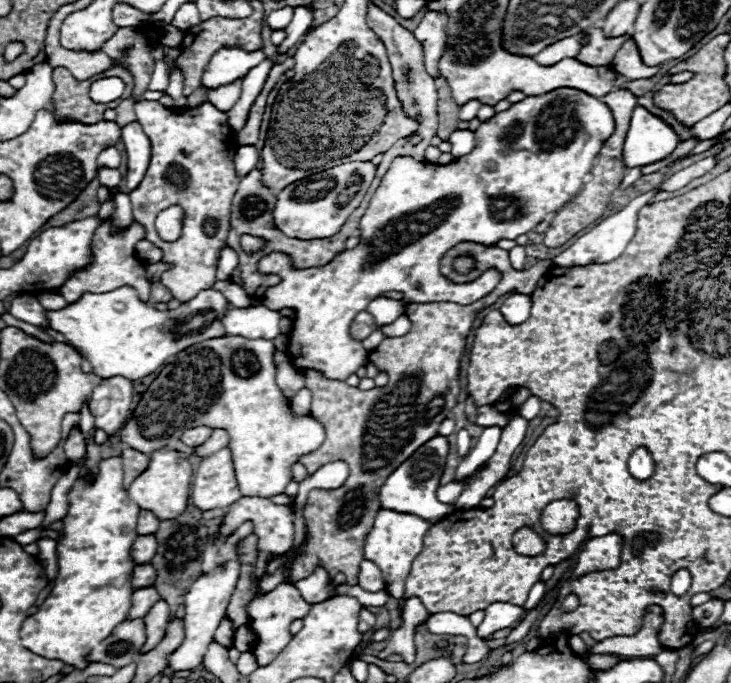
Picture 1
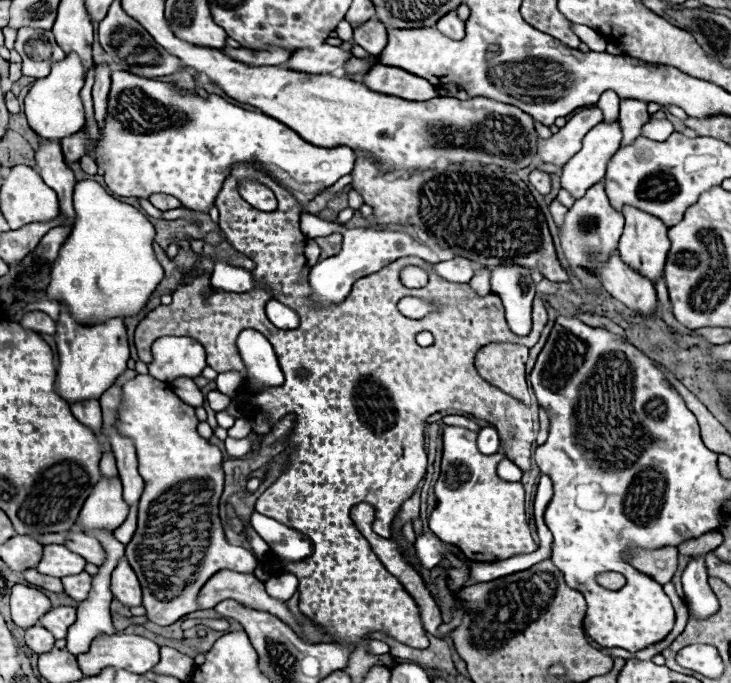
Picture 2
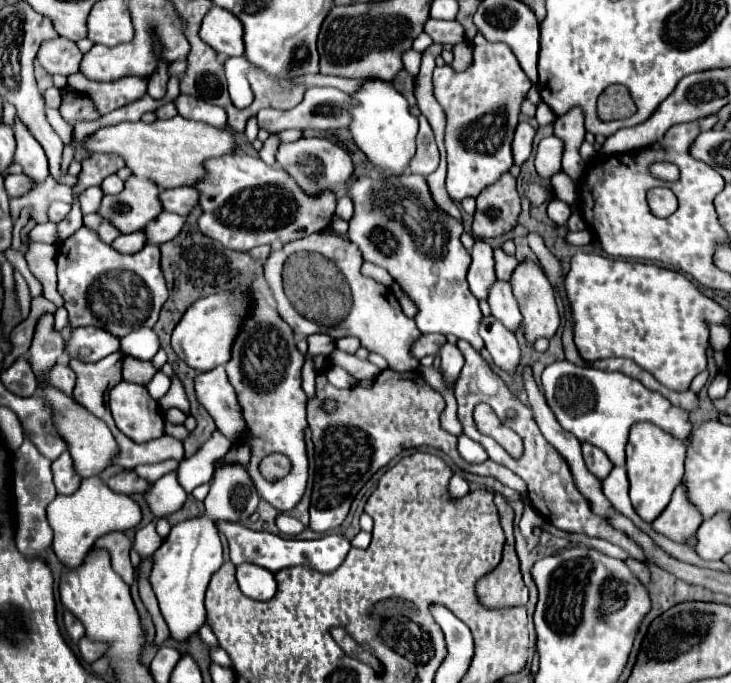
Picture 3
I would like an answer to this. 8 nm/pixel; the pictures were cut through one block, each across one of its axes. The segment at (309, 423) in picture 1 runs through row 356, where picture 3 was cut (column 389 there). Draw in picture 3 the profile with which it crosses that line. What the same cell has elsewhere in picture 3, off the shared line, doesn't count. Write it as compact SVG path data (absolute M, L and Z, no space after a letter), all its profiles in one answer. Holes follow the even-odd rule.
M366 174L354 180L348 192L354 202L354 216L348 222L348 238L358 244L366 262L386 268L412 298L418 308L414 322L422 334L454 334L456 338L468 340L476 350L482 350L484 342L476 330L482 312L466 282L470 254L460 242L464 226L436 206L426 178L420 174Z

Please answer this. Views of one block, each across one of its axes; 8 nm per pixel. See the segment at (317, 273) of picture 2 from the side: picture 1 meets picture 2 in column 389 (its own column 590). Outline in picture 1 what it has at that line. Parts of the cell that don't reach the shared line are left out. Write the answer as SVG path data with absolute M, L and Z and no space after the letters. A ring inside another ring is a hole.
M660 190L646 192L646 194L638 196L638 198L634 198L624 210L620 210L620 212L616 212L616 214L604 218L598 226L594 226L590 232L586 232L582 238L578 238L568 250L564 250L562 254L558 254L552 262L554 262L556 266L566 266L566 268L570 268L570 266L586 266L586 264L606 264L606 262L616 260L616 258L624 252L624 248L628 246L628 242L634 238L634 234L636 234L638 210L640 210L644 204L648 204L648 200L650 200L656 192L660 192Z

